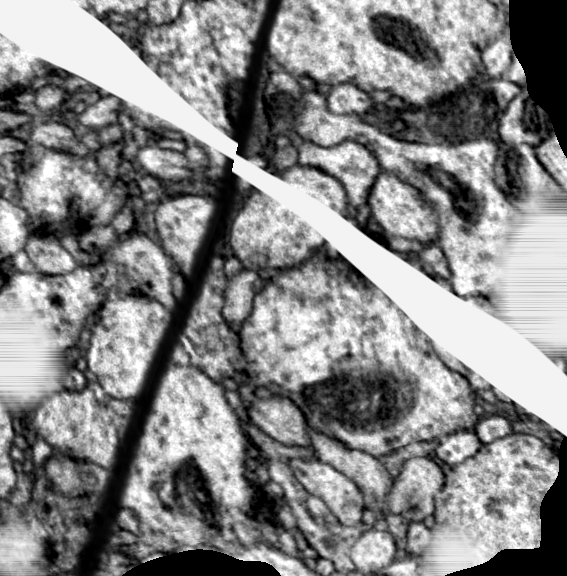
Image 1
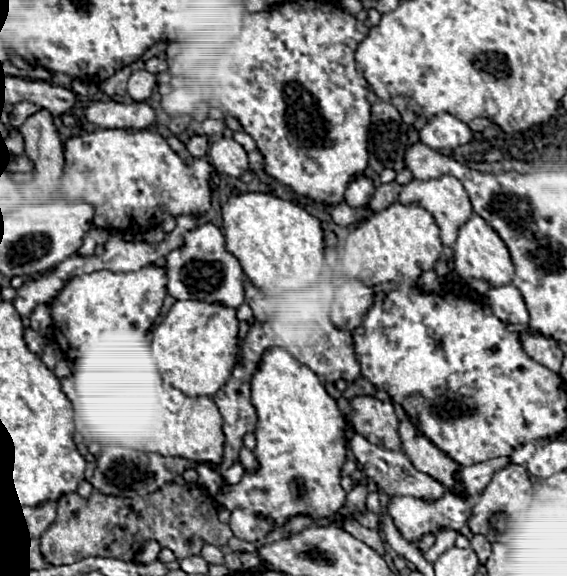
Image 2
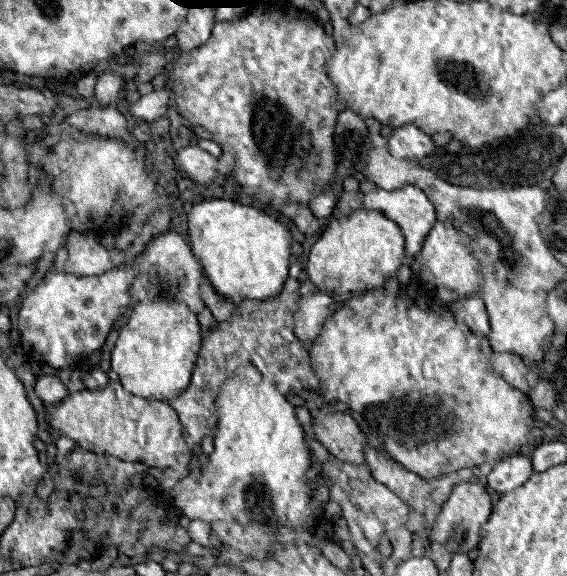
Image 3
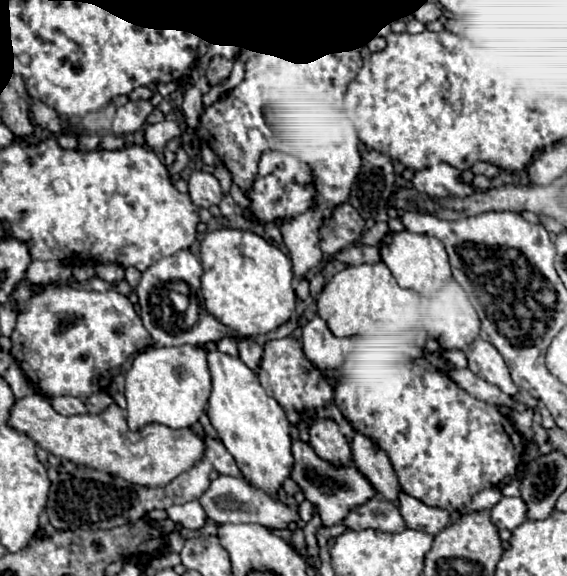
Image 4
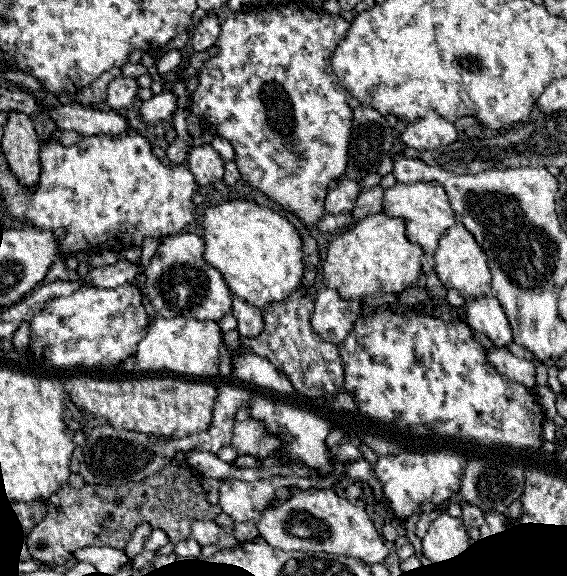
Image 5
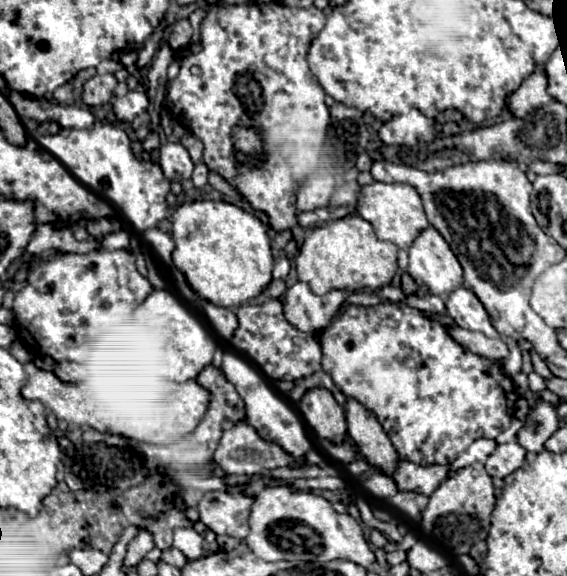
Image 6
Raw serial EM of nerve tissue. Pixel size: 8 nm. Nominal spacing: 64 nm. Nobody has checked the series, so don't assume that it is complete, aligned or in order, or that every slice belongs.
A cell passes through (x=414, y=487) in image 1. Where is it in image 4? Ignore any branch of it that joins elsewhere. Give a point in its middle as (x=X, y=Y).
(x=462, y=563)

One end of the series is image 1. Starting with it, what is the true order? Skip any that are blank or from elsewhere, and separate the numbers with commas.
1, 3, 2, 5, 6, 4

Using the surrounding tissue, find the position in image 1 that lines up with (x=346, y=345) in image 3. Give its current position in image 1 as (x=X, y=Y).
(x=279, y=325)

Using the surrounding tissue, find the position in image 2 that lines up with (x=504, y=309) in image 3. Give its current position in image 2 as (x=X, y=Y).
(x=542, y=296)

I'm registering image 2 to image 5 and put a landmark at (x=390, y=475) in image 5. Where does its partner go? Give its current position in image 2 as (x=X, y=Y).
(x=396, y=512)

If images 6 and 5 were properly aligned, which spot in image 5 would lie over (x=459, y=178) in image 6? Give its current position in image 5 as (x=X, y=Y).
(x=484, y=180)

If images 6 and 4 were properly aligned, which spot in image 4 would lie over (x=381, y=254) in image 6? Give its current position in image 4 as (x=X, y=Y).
(x=403, y=300)

